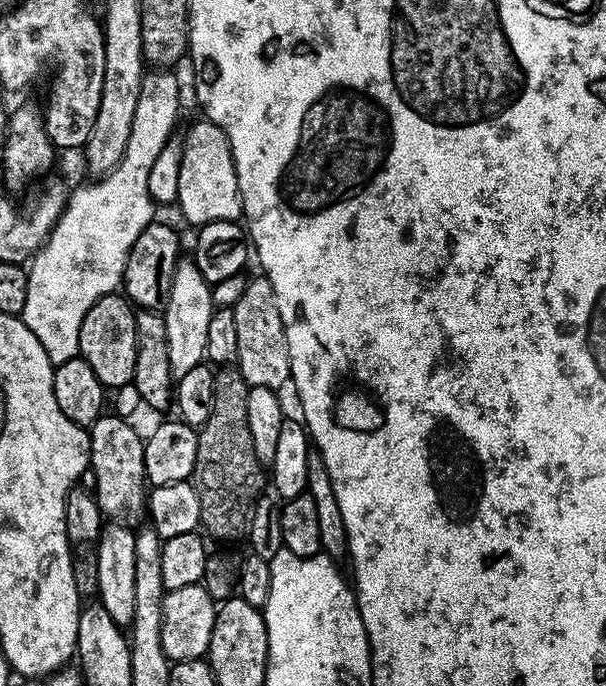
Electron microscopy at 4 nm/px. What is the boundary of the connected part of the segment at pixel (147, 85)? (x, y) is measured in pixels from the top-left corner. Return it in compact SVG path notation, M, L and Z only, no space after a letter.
M152 70L145 75L126 154L122 154L115 170L99 182L77 192L75 189L69 195L68 206L52 227L44 247L37 250L27 265L28 293L22 319L34 338L42 342L42 350L46 350L46 358L54 366L79 357L78 334L86 310L98 298L113 295L123 285L126 258L134 242L138 242L138 234L153 223L150 169L173 139L172 131L180 116L180 80L174 73Z

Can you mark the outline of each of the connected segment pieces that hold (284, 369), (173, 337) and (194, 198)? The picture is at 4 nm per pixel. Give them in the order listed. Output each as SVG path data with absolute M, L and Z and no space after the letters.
M262 274L257 276L257 280L249 279L242 298L238 298L235 308L232 309L234 327L238 330L235 367L239 368L249 388L280 390L283 384L289 383L292 374L282 314L278 314L276 295L267 277Z
M180 259L174 270L170 302L163 313L166 322L166 346L170 346L170 370L173 377L179 378L182 374L187 374L205 359L206 326L210 326L213 311L212 289L208 280L202 278L195 259Z
M207 118L200 121L182 136L182 166L178 170L178 198L180 212L195 226L219 220L239 221L242 216L238 178L234 158L226 134Z

